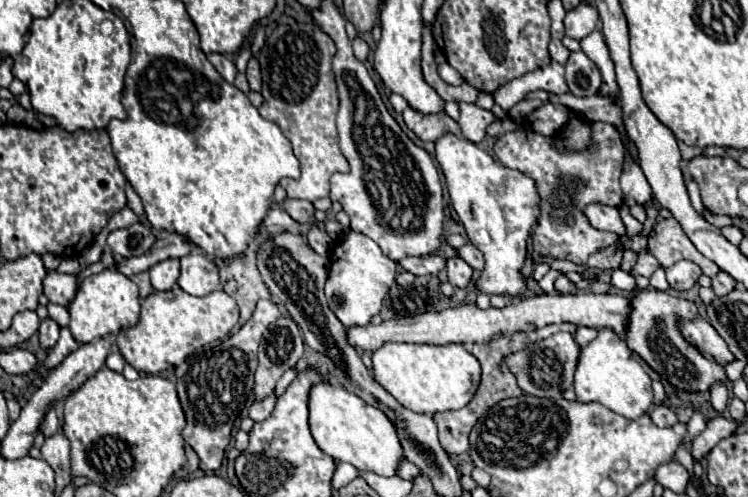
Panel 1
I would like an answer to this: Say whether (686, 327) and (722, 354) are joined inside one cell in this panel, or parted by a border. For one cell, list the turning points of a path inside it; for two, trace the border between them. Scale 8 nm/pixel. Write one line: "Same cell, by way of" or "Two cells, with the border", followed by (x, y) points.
Same cell, by way of (699, 337), (707, 347)

